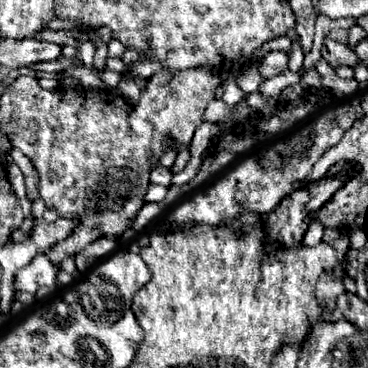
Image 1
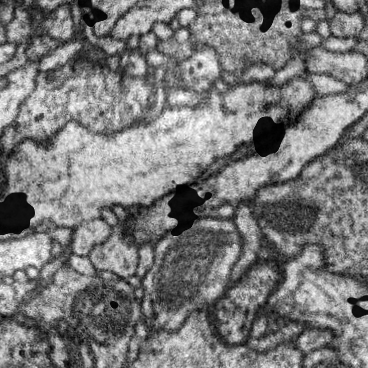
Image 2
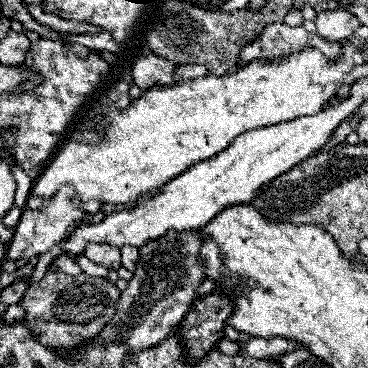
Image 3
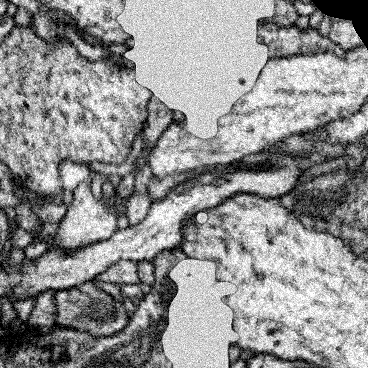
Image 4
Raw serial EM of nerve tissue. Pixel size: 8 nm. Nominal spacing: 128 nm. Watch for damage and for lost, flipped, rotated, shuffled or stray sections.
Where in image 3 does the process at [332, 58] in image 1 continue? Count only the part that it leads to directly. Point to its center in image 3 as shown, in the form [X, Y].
[190, 35]

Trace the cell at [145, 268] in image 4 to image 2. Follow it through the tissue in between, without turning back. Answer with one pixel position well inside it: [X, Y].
[147, 253]

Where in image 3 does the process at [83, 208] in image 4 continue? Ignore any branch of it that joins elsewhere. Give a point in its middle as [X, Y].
[29, 234]

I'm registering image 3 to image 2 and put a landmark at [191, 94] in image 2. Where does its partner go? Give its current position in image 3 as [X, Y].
[176, 83]

